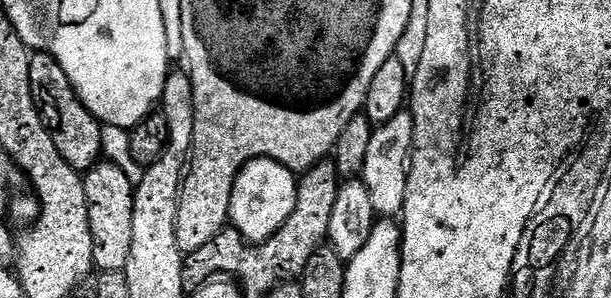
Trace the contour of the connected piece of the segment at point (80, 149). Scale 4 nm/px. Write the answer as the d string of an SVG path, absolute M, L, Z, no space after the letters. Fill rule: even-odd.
M34 52L28 66L28 82L32 86L32 98L40 105L44 126L52 134L52 142L56 142L56 150L60 150L60 158L79 174L95 168L103 159L103 125L76 94L68 74L64 74L64 66L60 66L52 54Z

